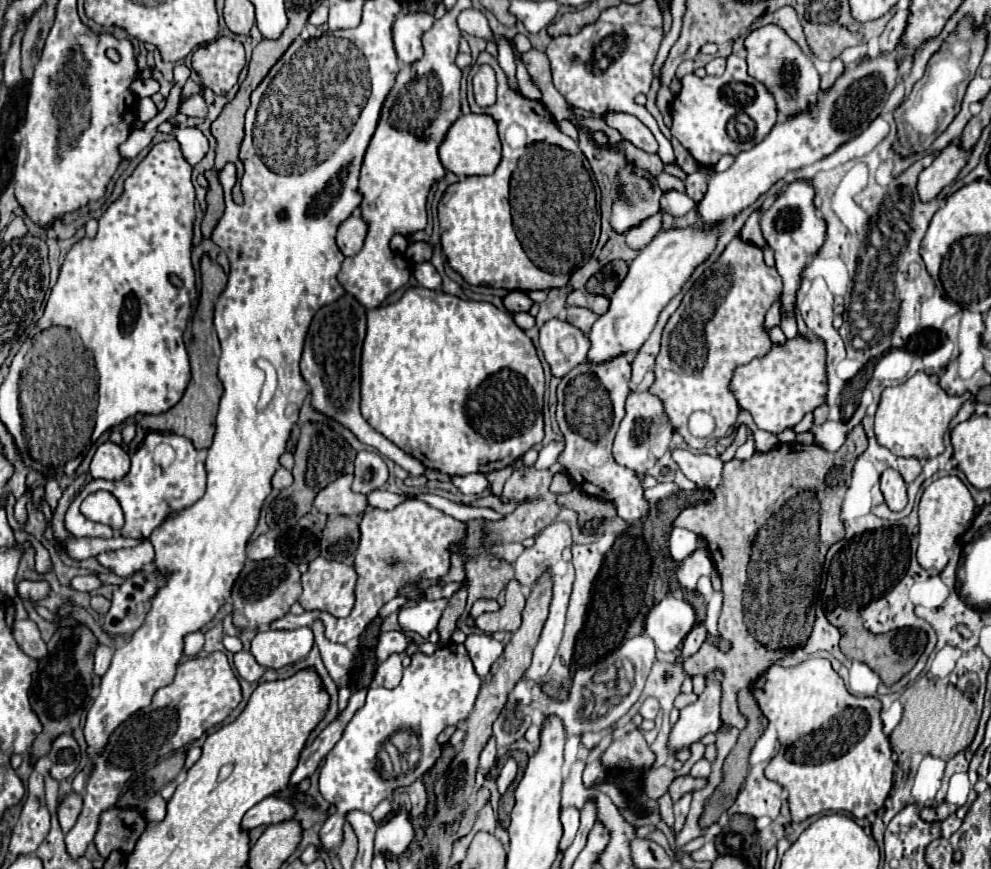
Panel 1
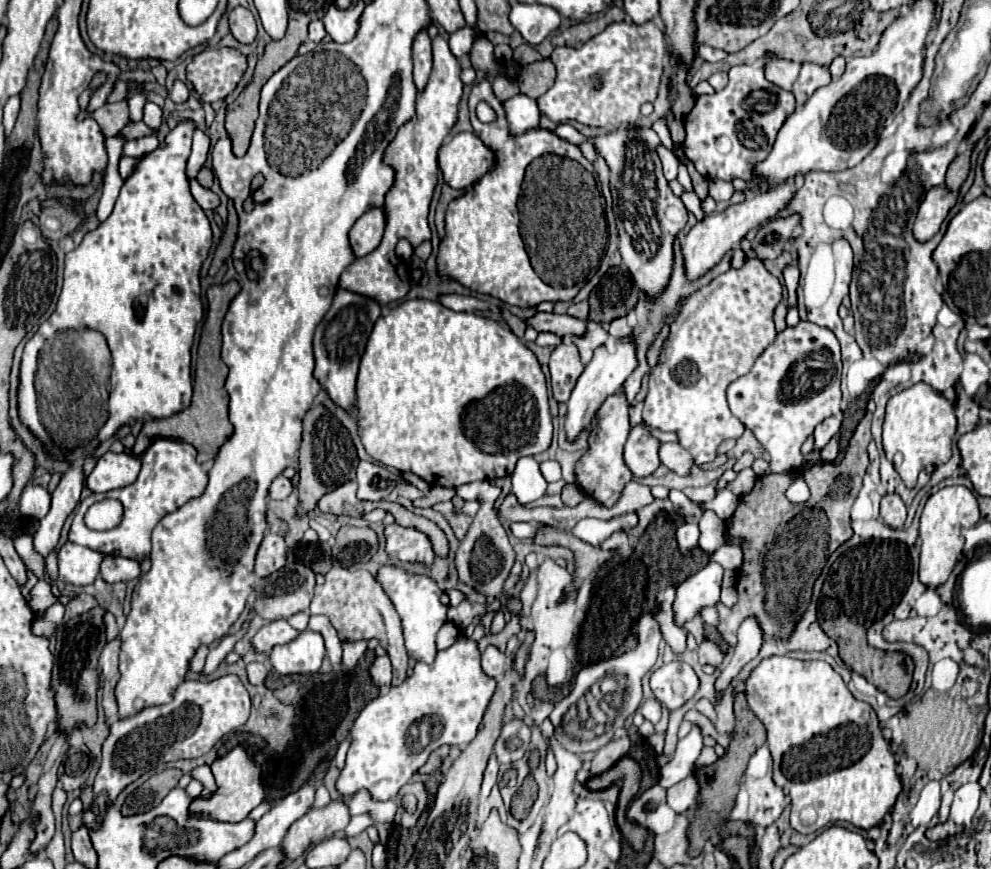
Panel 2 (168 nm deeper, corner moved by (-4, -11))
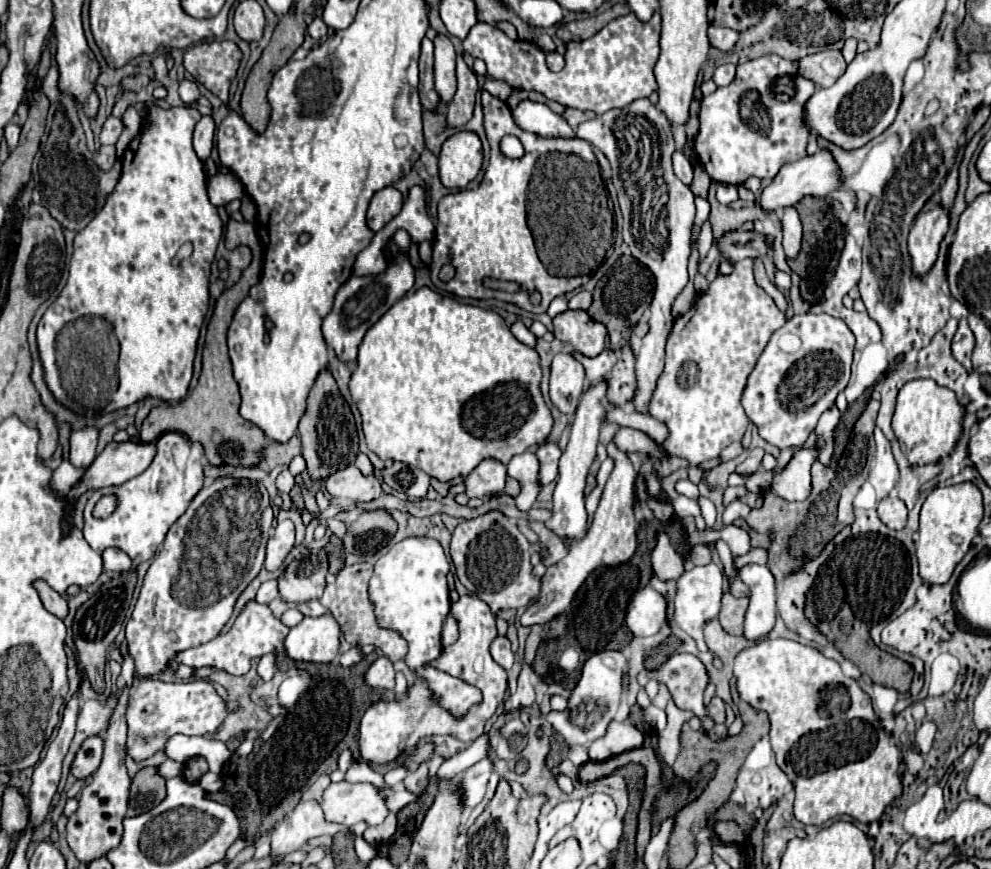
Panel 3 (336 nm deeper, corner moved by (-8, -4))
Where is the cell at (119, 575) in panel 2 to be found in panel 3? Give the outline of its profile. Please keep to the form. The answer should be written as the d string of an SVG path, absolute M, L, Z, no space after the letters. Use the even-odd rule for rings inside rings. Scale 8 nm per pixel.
M105 549L103 567L105 567L105 571L111 571L111 573L123 573L133 567L133 561L129 559L127 553L123 553L119 549Z

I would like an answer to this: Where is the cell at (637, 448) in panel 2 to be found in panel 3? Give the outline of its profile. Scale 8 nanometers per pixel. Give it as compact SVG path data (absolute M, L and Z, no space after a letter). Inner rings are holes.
M621 427L617 431L617 435L613 437L613 441L625 453L643 453L647 457L657 457L657 459L661 459L665 455L661 445L657 445L653 439L649 439L645 433L637 431L637 429Z

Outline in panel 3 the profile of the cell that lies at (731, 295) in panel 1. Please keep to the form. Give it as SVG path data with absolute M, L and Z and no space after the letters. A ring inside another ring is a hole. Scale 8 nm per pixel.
M753 259L739 261L731 275L717 275L705 293L697 295L691 309L677 317L665 347L665 369L657 379L657 387L649 401L649 413L669 427L669 437L663 443L667 455L679 455L689 459L691 465L717 459L721 451L739 441L747 431L749 419L741 407L741 393L747 375L753 371L757 357L765 349L769 337L783 327L785 315L777 309L773 299L755 283Z

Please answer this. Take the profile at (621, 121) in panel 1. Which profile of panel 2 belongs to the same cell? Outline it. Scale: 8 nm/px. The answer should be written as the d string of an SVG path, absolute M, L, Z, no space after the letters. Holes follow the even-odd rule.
M665 146L657 148L657 152L659 152L661 164L663 164L663 174L665 174L665 178L667 178L667 180L675 180L675 178L677 178L677 168L679 168L677 158L675 158Z

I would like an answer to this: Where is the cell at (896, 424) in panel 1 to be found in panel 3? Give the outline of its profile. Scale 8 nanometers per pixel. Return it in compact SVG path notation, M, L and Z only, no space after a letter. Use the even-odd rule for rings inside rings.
M917 379L917 381L907 381L901 387L891 427L895 431L897 441L903 445L907 461L913 467L917 467L927 463L937 463L941 457L947 457L953 451L961 435L961 421L963 421L963 407L959 405L951 389L939 387L935 381L929 379Z

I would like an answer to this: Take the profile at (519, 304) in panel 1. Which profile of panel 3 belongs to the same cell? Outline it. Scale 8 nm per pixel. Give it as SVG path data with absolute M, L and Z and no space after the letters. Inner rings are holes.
M565 311L553 319L553 333L557 339L571 343L579 353L595 357L605 349L607 329L593 321L587 311Z

